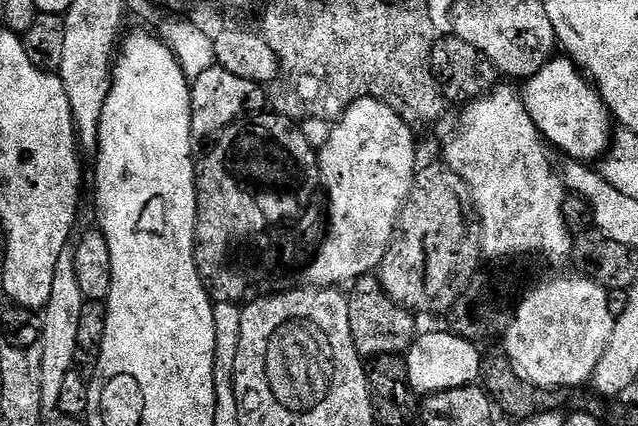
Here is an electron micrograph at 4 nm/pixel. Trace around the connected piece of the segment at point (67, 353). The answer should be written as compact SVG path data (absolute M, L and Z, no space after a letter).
M64 249L62 256L58 260L58 268L54 268L54 285L50 287L50 298L46 300L44 309L42 311L42 321L40 324L40 343L44 346L42 348L42 364L40 365L40 389L38 391L38 398L41 403L44 402L49 408L55 407L56 401L58 400L58 391L62 389L62 380L66 377L67 374L74 369L74 363L76 360L76 341L78 340L78 316L82 316L82 308L85 304L85 296L82 292L82 288L78 288L78 278L74 276L74 260L72 259L71 249Z

